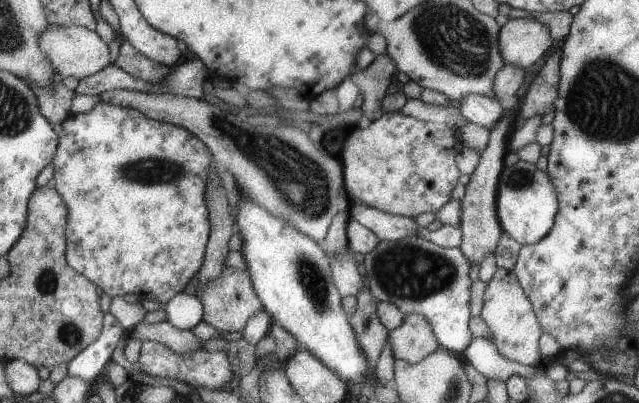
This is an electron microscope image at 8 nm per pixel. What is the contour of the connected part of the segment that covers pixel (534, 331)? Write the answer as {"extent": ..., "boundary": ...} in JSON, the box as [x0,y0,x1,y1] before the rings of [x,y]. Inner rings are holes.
{"extent":[480,268,544,366],"boundary":[[[498,268],[487,283],[483,302],[480,316],[490,327],[488,339],[497,347],[499,354],[520,365],[539,366],[542,354],[538,342],[544,332],[516,274],[513,271]]]}

